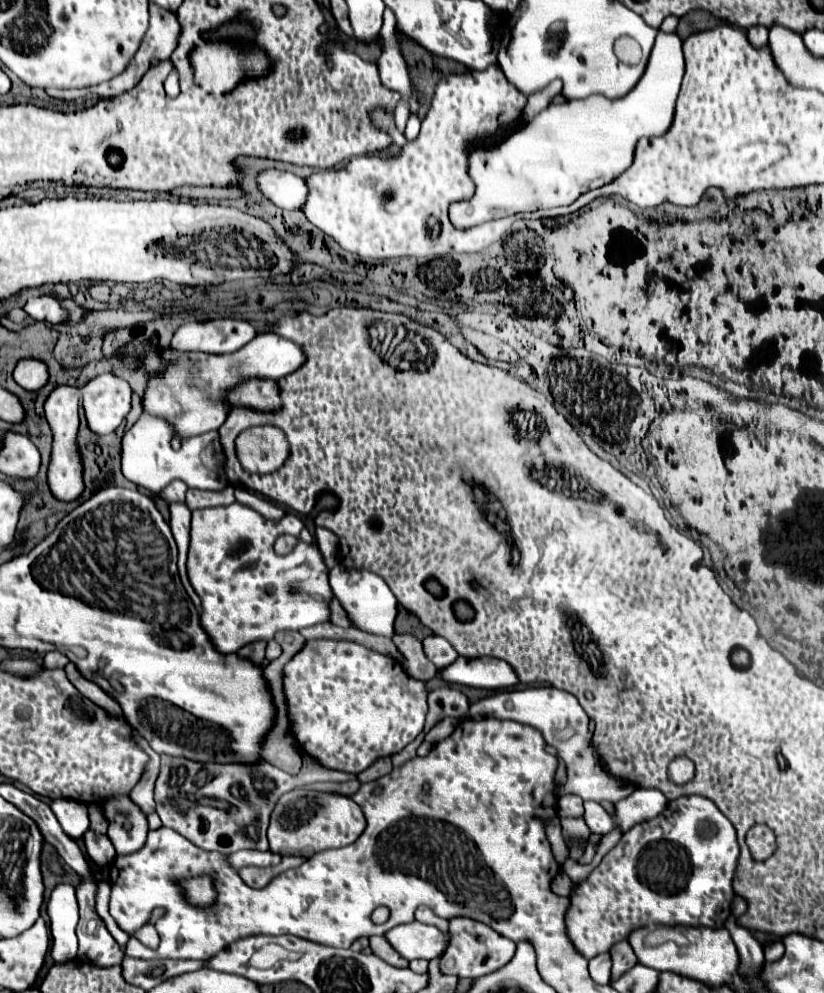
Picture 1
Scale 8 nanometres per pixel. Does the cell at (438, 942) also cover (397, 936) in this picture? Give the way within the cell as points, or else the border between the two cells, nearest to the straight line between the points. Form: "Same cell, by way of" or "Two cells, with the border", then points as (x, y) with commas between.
Same cell, by way of (419, 949)

